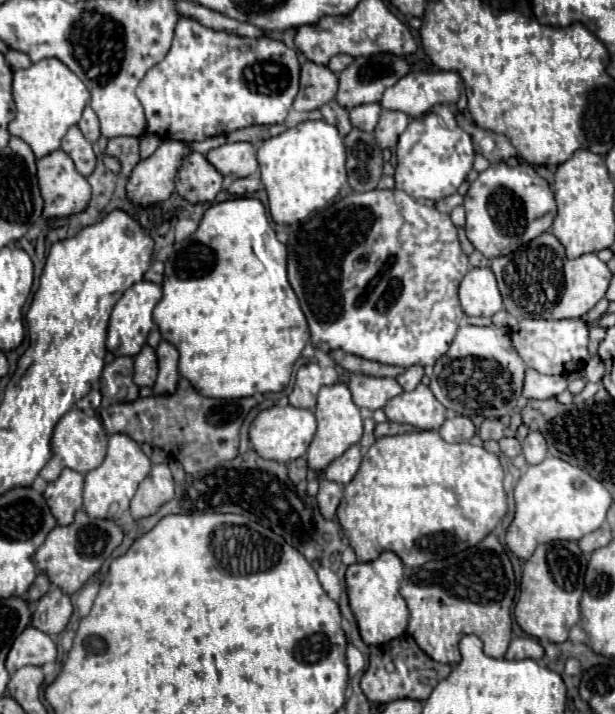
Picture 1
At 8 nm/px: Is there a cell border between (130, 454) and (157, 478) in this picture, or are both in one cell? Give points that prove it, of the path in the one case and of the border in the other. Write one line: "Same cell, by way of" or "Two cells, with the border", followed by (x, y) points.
Two cells, with the border (132, 501), (140, 483), (144, 481), (152, 470), (154, 462)

